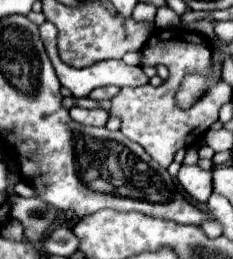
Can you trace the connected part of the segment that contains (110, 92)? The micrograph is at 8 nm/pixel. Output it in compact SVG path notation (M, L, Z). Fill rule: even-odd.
M102 86L102 88L92 90L90 98L92 98L92 100L110 100L110 98L114 98L118 92L120 92L120 88L116 88L116 86Z

